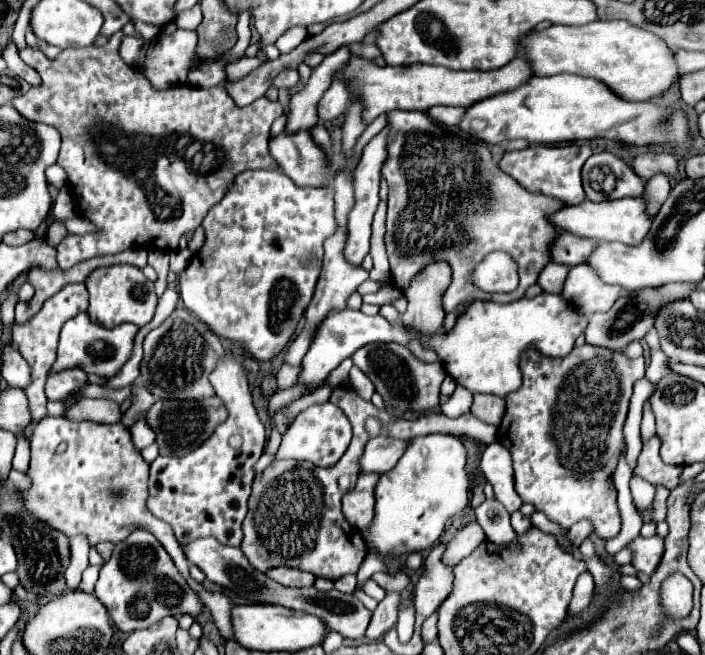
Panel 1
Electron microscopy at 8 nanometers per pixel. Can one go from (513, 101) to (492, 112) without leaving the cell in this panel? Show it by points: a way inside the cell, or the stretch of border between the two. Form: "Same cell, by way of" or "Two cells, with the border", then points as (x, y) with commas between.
Same cell, by way of (501, 105)

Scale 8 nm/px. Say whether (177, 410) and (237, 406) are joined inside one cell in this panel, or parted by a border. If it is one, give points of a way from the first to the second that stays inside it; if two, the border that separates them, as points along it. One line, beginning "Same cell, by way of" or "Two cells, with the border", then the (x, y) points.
Two cells, with the border (196, 449), (201, 447), (202, 443), (205, 443), (214, 434), (216, 427), (228, 418), (228, 410), (224, 407), (222, 400), (215, 394)

